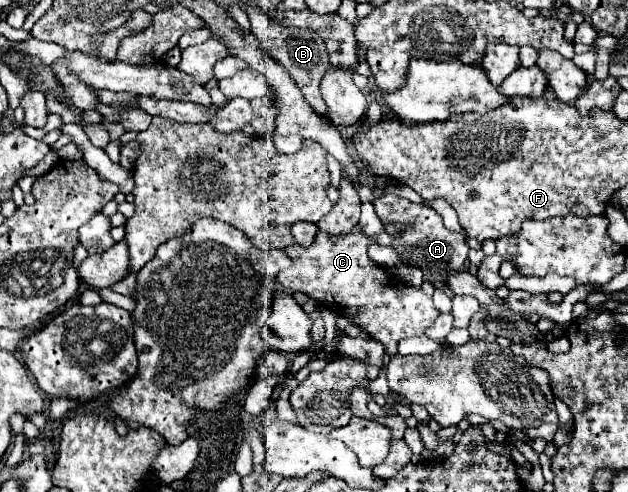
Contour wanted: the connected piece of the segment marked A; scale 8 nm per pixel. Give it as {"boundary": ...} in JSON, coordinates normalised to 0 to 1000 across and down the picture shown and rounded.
{"boundary":[[[608,396],[605,404],[596,409],[596,425],[611,453],[646,453],[643,474],[627,486],[627,506],[640,514],[646,526],[672,543],[678,559],[710,559],[717,551],[732,551],[739,543],[739,530],[745,526],[745,494],[742,494],[742,474],[720,474],[717,465],[707,461],[704,441],[669,413],[656,413],[650,404],[637,404],[631,396]]]}

